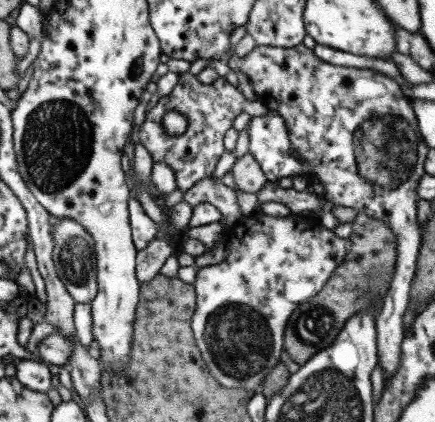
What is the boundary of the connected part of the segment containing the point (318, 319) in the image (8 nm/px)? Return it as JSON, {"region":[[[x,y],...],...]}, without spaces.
{"region":[[[358,213],[352,224],[348,253],[342,265],[334,270],[325,286],[310,301],[292,312],[287,321],[283,348],[300,366],[305,365],[315,353],[328,348],[350,316],[372,306],[377,311],[376,317],[388,291],[397,260],[397,237],[385,221],[366,213]]]}

